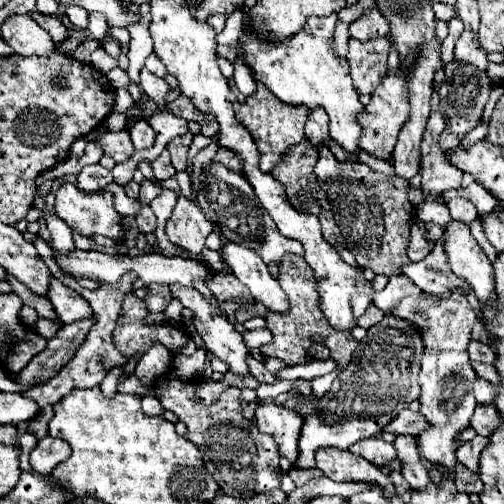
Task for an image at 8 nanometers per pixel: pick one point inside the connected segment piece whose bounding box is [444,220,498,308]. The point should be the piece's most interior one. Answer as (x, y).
(467, 260)

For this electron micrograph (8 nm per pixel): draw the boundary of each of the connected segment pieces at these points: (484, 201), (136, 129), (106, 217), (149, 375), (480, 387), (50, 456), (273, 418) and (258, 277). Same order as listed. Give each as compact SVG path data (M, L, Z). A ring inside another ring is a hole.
M470 184L468 188L446 190L440 194L440 198L445 202L455 197L470 200L470 202L476 206L476 210L478 210L480 216L488 216L488 214L494 210L494 206L496 206L496 198L494 198L488 190L476 188L476 184Z
M140 118L130 128L130 136L132 136L132 142L134 142L136 150L144 150L144 148L150 148L154 144L154 130L150 128L150 124L144 118Z
M62 184L56 190L56 216L60 216L70 226L70 230L74 230L82 236L102 234L102 236L108 236L112 240L120 240L124 236L122 216L114 208L114 196L106 190L84 192L84 190L76 188L74 184Z
M154 344L154 346L140 358L140 362L136 364L134 374L136 374L136 378L138 378L142 384L152 386L152 384L158 380L158 376L162 376L162 374L168 372L170 366L172 366L172 356L170 356L170 352L168 352L162 344Z
M480 376L474 380L474 396L476 396L478 404L490 404L490 402L494 402L496 394L498 394L496 386L490 380L484 380Z
M44 436L38 442L38 446L32 450L30 464L38 474L48 476L56 464L60 464L60 462L64 462L68 458L68 452L72 452L72 448L64 440Z
M272 398L262 400L262 406L256 410L256 426L260 432L270 434L278 444L280 454L290 462L296 464L300 454L298 440L302 432L304 420L296 416L296 412L284 410L284 406L274 404Z
M226 244L222 248L222 258L232 270L232 274L250 290L252 298L262 302L272 312L288 312L290 302L276 278L270 276L268 266L252 252L240 244Z

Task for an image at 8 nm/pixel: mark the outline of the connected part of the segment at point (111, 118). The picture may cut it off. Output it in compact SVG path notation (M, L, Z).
M112 112L106 118L106 127L108 131L117 132L124 129L126 121L127 117L123 117L123 113Z

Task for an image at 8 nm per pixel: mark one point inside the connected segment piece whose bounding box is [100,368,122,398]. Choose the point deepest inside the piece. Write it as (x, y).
(108, 386)

